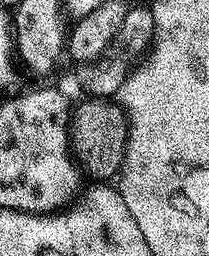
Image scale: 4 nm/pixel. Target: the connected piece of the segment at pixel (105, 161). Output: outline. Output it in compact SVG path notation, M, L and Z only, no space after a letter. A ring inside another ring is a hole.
M85 99L81 106L72 110L69 118L69 152L78 170L89 177L94 177L94 182L109 183L120 174L121 164L125 158L125 143L129 137L129 125L124 113L112 100Z

